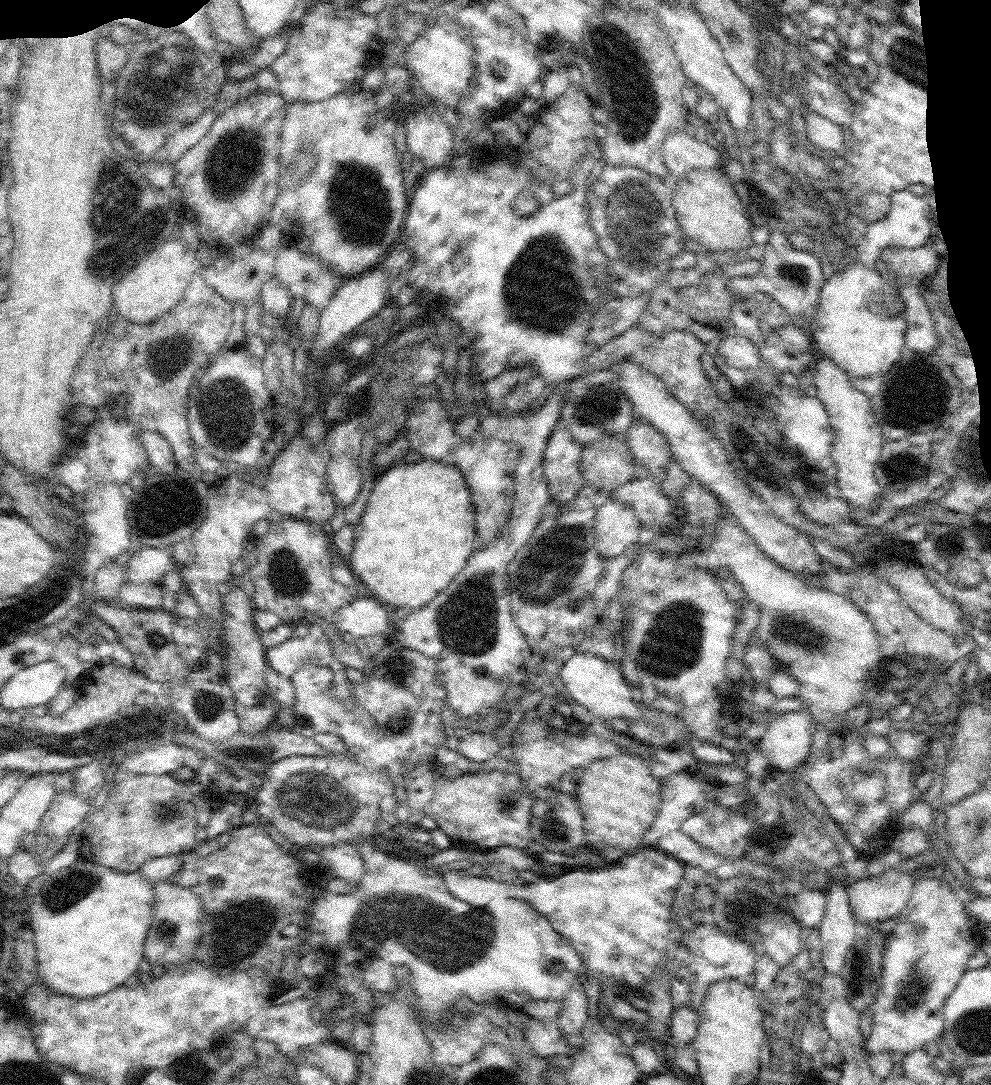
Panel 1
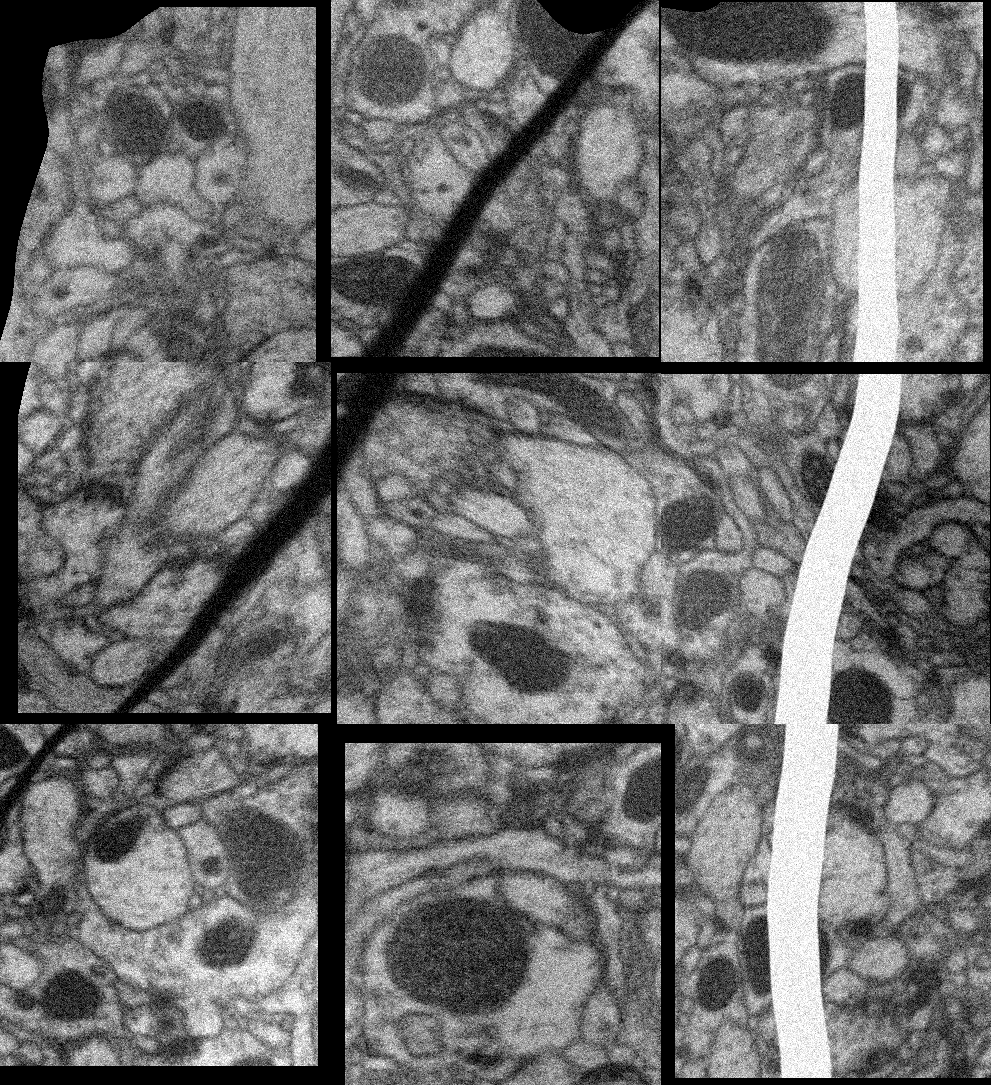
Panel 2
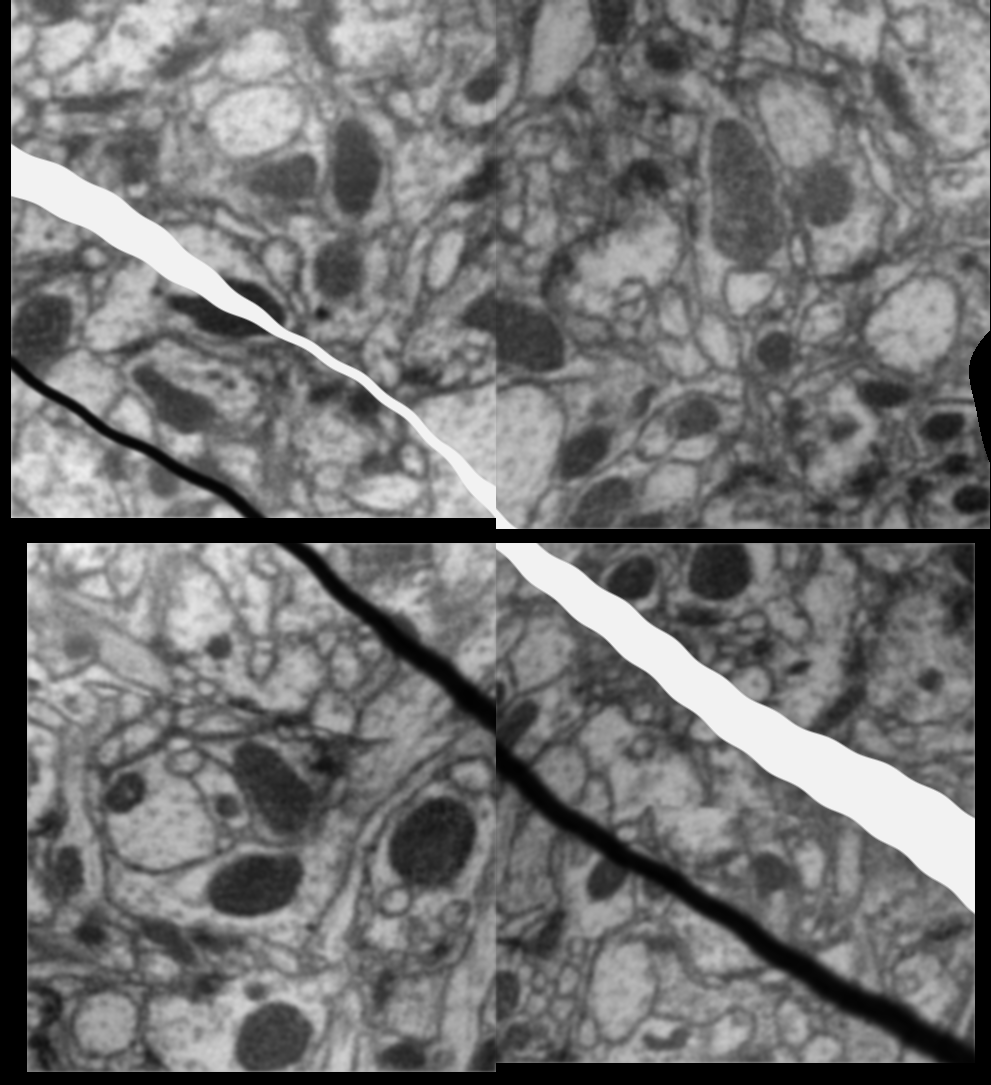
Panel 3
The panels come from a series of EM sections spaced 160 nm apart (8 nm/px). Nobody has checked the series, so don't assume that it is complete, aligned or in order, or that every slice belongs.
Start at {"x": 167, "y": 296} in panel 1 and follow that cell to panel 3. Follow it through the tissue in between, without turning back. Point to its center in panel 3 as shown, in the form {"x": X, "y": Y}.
{"x": 259, "y": 120}

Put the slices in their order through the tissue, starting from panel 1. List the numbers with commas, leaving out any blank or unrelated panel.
1, 2, 3

